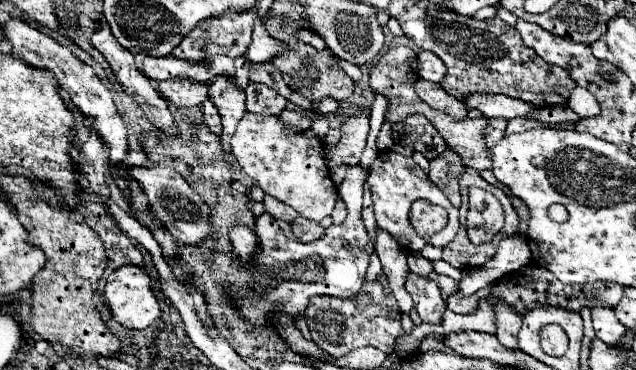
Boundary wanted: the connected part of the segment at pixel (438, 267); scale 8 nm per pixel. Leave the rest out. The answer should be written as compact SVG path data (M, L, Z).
M435 260L435 262L431 262L433 264L433 270L437 272L437 274L445 274L445 276L451 276L451 278L455 278L455 280L461 280L461 276L463 276L463 272L460 269L453 268L451 264L447 264L445 260Z

